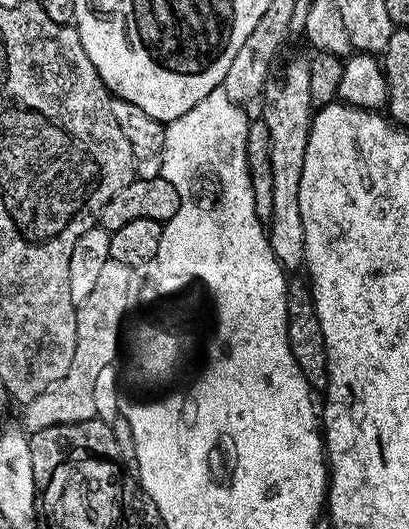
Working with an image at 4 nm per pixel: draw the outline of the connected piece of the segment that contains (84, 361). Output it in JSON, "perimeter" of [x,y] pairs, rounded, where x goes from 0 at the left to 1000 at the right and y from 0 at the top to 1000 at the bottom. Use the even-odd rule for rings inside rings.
{"perimeter":[[[267,491],[254,495],[235,543],[215,554],[215,563],[188,577],[186,601],[186,669],[176,669],[176,692],[166,692],[166,707],[137,722],[98,752],[78,752],[78,760],[51,773],[51,807],[81,820],[117,805],[183,802],[235,788],[227,733],[244,699],[271,694],[293,671],[293,645],[303,618],[303,599],[313,578],[313,548],[323,509],[303,495]]]}

